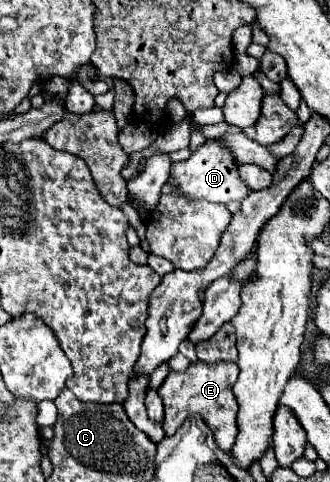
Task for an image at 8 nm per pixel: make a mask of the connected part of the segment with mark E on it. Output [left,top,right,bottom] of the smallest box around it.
[158,362,240,452]

